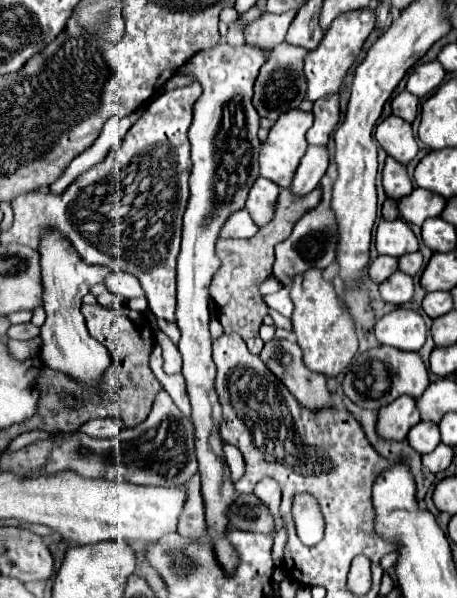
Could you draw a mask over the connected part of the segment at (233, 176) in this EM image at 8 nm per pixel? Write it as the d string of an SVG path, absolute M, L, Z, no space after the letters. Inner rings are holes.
M219 42L209 50L197 52L183 70L203 86L203 96L193 106L193 124L189 128L193 170L189 178L189 204L183 216L183 242L177 260L177 326L181 340L177 344L183 356L183 376L191 398L191 418L195 424L195 448L201 474L201 494L205 504L207 532L213 540L213 550L221 568L229 574L237 570L239 556L227 540L229 520L227 512L237 500L229 468L223 456L223 440L219 436L221 404L215 392L215 364L211 360L209 336L209 282L219 270L221 260L215 252L215 242L225 220L245 206L249 188L259 178L259 150L257 138L259 114L251 104L253 84L259 68L265 64L265 52L251 44L229 46Z

